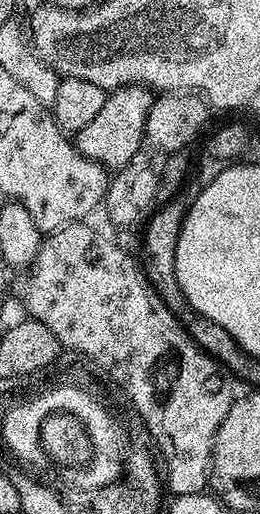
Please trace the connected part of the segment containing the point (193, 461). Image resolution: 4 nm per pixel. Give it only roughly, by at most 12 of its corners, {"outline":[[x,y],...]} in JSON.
{"outline":[[76,222],[26,315],[123,387],[175,496],[209,484],[232,377],[140,261]]}

